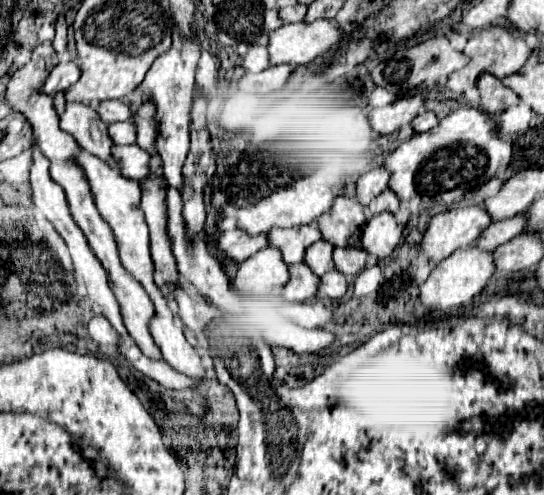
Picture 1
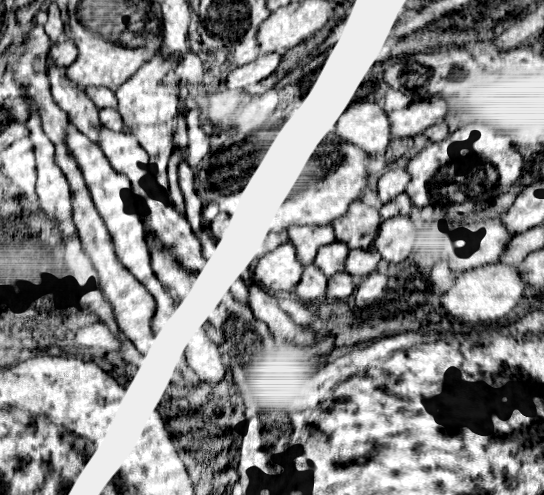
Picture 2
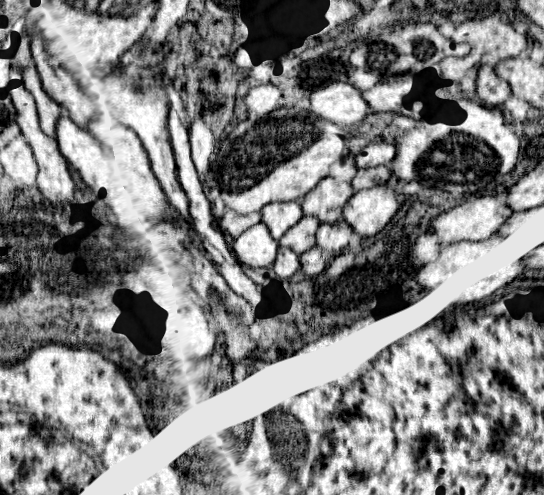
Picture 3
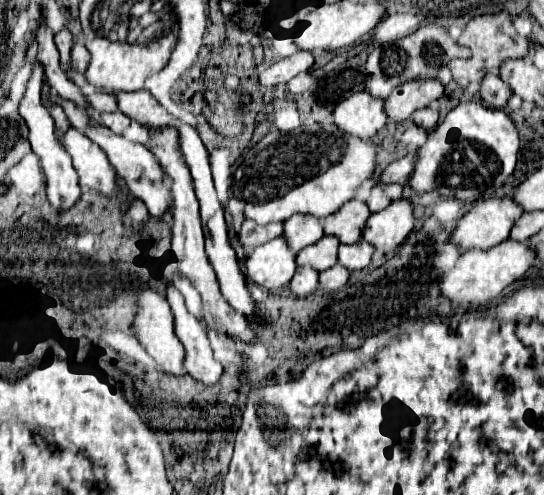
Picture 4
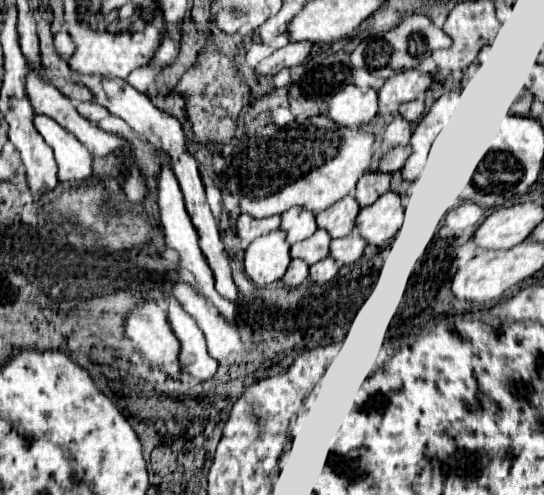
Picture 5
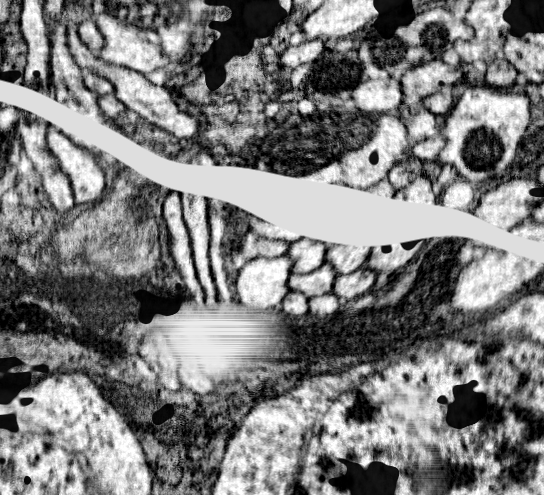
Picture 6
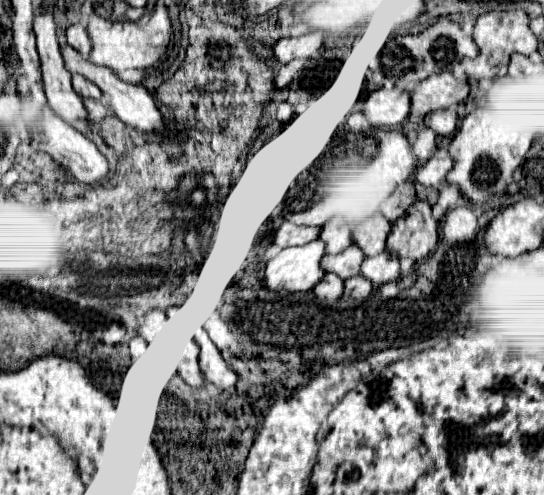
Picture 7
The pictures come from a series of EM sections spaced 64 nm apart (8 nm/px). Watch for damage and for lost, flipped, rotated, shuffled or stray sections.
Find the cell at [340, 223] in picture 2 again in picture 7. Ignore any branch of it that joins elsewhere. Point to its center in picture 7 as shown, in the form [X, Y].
[372, 236]

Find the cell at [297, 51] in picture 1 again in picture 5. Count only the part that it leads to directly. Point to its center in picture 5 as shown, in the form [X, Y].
[325, 19]

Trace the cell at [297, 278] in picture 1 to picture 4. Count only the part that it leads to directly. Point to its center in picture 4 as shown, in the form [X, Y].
[304, 283]

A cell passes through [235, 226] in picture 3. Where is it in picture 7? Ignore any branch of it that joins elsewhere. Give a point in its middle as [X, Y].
[287, 236]

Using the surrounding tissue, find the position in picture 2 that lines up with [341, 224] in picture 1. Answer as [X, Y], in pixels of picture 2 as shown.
[352, 226]

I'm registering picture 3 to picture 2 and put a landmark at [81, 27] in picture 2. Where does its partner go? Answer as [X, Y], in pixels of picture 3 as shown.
[62, 8]

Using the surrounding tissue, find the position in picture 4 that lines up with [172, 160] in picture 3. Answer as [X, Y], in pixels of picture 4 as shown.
[190, 173]

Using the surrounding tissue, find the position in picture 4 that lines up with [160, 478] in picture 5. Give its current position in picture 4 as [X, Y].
[178, 485]

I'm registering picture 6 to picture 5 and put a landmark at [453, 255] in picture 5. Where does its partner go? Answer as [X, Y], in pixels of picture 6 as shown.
[444, 266]

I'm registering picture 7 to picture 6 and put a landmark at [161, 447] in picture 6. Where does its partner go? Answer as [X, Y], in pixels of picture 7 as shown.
[183, 453]

